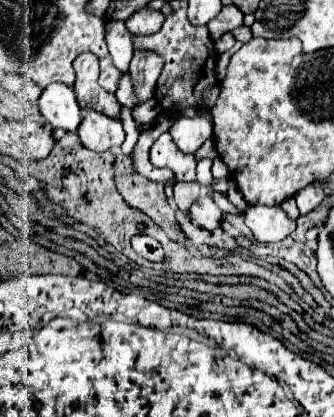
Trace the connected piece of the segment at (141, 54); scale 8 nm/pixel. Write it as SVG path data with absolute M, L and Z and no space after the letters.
M134 51L134 57L130 61L130 75L132 75L132 87L136 95L136 107L142 105L152 97L156 79L162 69L162 59L152 51Z

